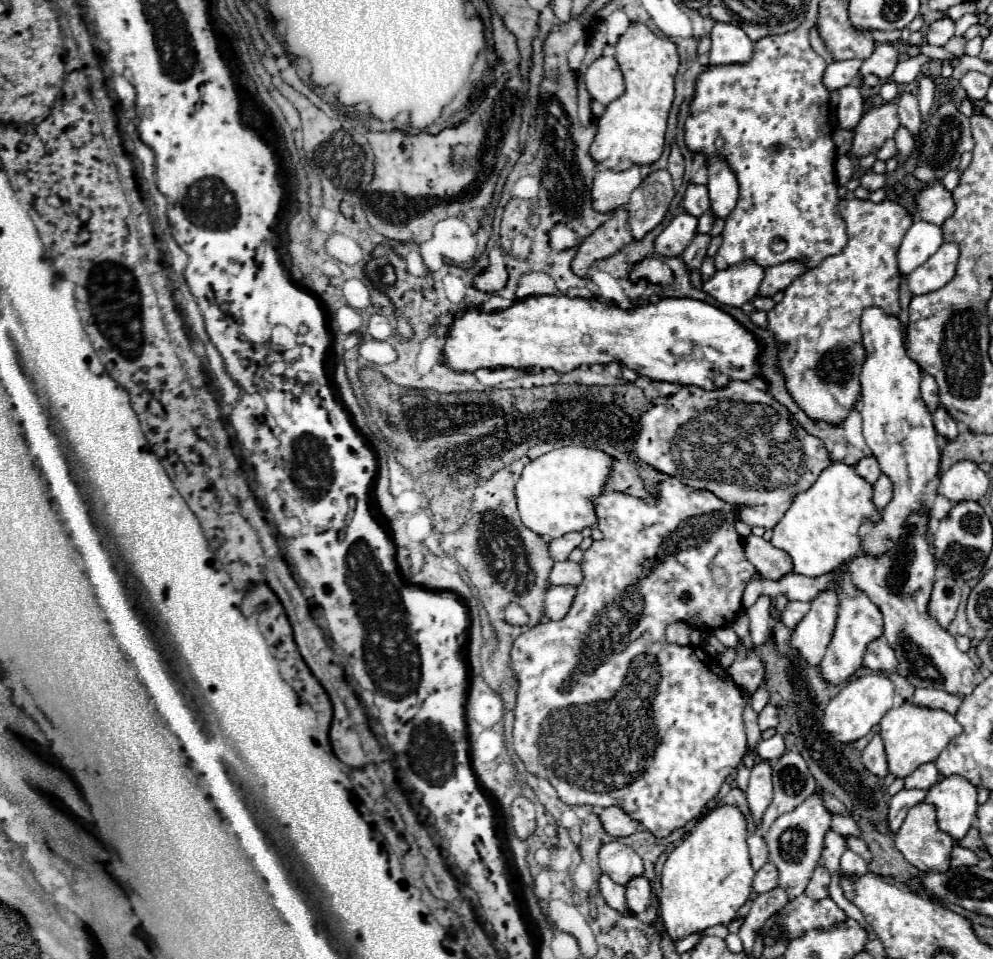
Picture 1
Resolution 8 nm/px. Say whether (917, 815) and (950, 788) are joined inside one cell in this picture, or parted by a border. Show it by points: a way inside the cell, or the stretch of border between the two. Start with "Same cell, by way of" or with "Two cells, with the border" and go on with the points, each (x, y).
Two cells, with the border (924, 801), (936, 806), (936, 820), (940, 830), (950, 834), (956, 842)

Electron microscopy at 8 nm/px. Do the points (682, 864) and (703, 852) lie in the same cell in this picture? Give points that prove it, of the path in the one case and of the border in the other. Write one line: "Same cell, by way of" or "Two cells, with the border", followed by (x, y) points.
Same cell, by way of (697, 861)

